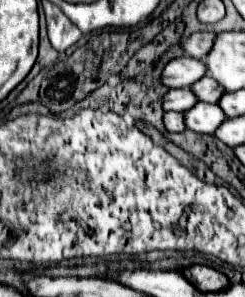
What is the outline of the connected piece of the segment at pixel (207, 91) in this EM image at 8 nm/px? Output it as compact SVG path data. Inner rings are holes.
M205 76L205 78L201 78L197 84L193 84L191 90L193 90L193 94L197 94L197 100L209 102L209 104L217 104L217 100L221 98L221 94L225 92L225 90L223 90L213 78L209 78L209 76Z

